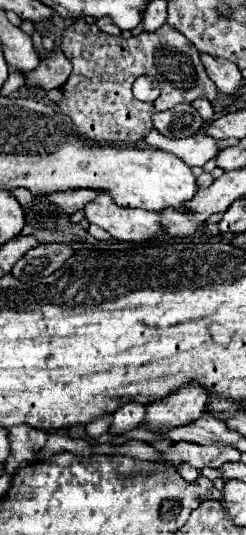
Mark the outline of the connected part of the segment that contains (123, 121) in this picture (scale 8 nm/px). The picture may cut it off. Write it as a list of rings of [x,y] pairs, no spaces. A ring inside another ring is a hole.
[[[82,23],[80,31],[70,29],[62,33],[60,49],[72,61],[74,71],[62,87],[64,99],[58,107],[74,121],[78,131],[94,141],[94,143],[142,143],[144,135],[152,129],[152,115],[170,109],[180,101],[180,85],[182,101],[194,101],[198,97],[206,97],[210,101],[216,99],[218,89],[206,75],[206,69],[200,61],[200,53],[180,31],[164,23],[160,29],[148,33],[142,31],[136,37],[114,37],[100,31],[96,25]],[[140,75],[150,75],[160,81],[162,95],[154,103],[136,101],[132,95],[132,83]]]

